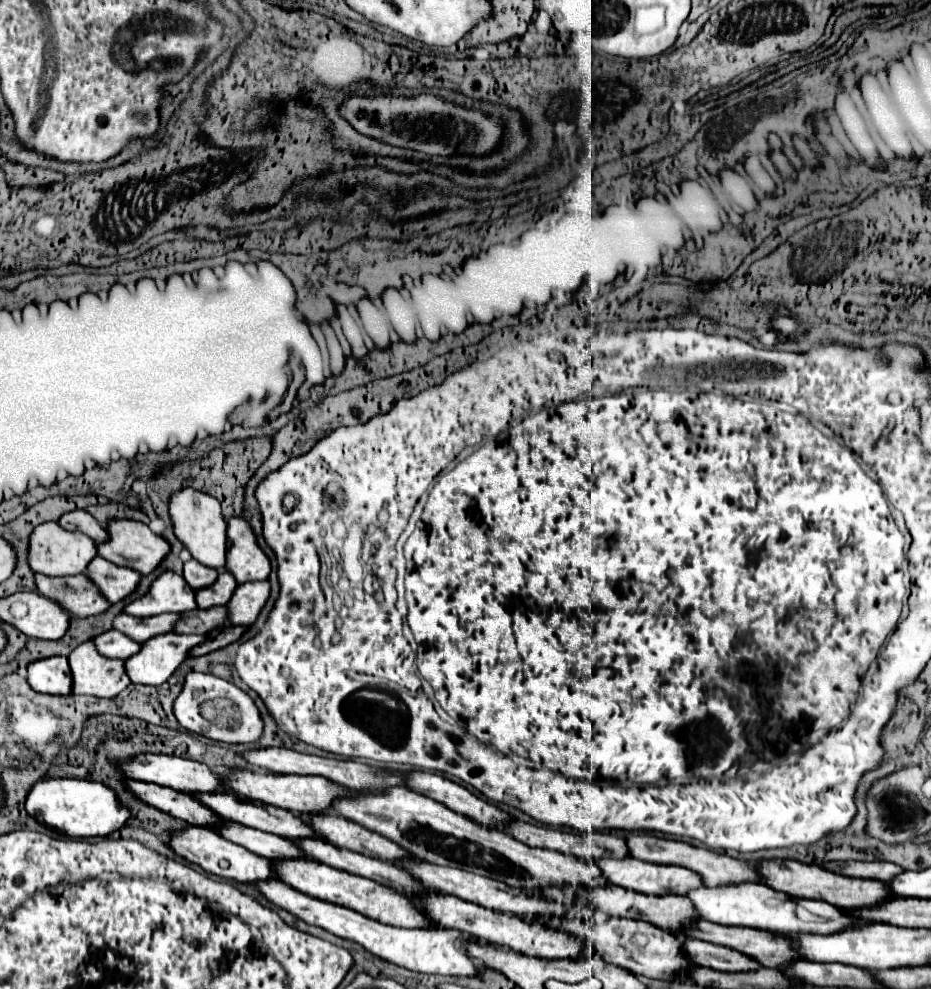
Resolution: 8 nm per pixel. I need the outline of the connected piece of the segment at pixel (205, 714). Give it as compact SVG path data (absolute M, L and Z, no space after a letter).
M188 672L182 684L182 692L174 700L174 714L178 722L196 734L204 734L212 740L220 742L254 742L262 734L262 720L252 698L236 688L232 682L226 682L214 674L204 672Z

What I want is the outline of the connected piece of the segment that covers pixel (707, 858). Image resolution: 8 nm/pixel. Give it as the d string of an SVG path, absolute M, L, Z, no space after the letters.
M632 834L626 838L626 846L628 846L630 856L634 856L638 860L688 868L688 870L700 874L700 878L706 886L720 886L726 882L754 882L754 862L734 860L726 854L718 854L718 852L712 852L706 848L696 848L686 842L678 842L678 840L670 840L670 838L656 838L650 834Z

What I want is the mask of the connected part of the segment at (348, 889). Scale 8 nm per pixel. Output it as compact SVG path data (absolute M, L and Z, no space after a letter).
M292 858L292 860L272 860L274 872L278 874L278 880L286 882L288 886L294 886L296 890L332 902L332 904L342 904L346 908L352 908L372 920L378 920L382 924L390 924L390 926L398 926L398 928L422 928L422 926L430 926L430 922L426 922L426 916L414 906L414 902L410 902L410 898L406 898L404 894L398 894L392 888L380 886L374 880L356 876L356 874L348 874L342 872L338 868L326 866L322 862L314 862L314 860L300 860L300 858Z

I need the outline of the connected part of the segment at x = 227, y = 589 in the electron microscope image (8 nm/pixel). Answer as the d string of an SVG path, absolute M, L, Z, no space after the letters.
M222 570L212 586L196 590L196 602L198 608L210 608L210 606L224 606L230 600L230 594L234 592L236 580L232 574Z

